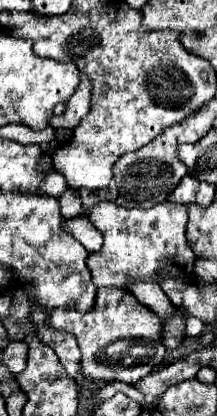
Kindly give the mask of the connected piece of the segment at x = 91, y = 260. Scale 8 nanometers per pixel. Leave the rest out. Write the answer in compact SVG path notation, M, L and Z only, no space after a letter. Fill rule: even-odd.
M102 200L92 208L88 220L102 232L104 246L98 252L92 252L86 260L86 266L90 268L92 280L96 288L102 286L114 286L128 290L136 282L162 282L166 278L174 276L196 284L194 276L194 264L196 256L188 248L186 240L186 206L184 204L156 204L152 208L122 208L108 200ZM188 264L190 264L190 280L188 280Z

